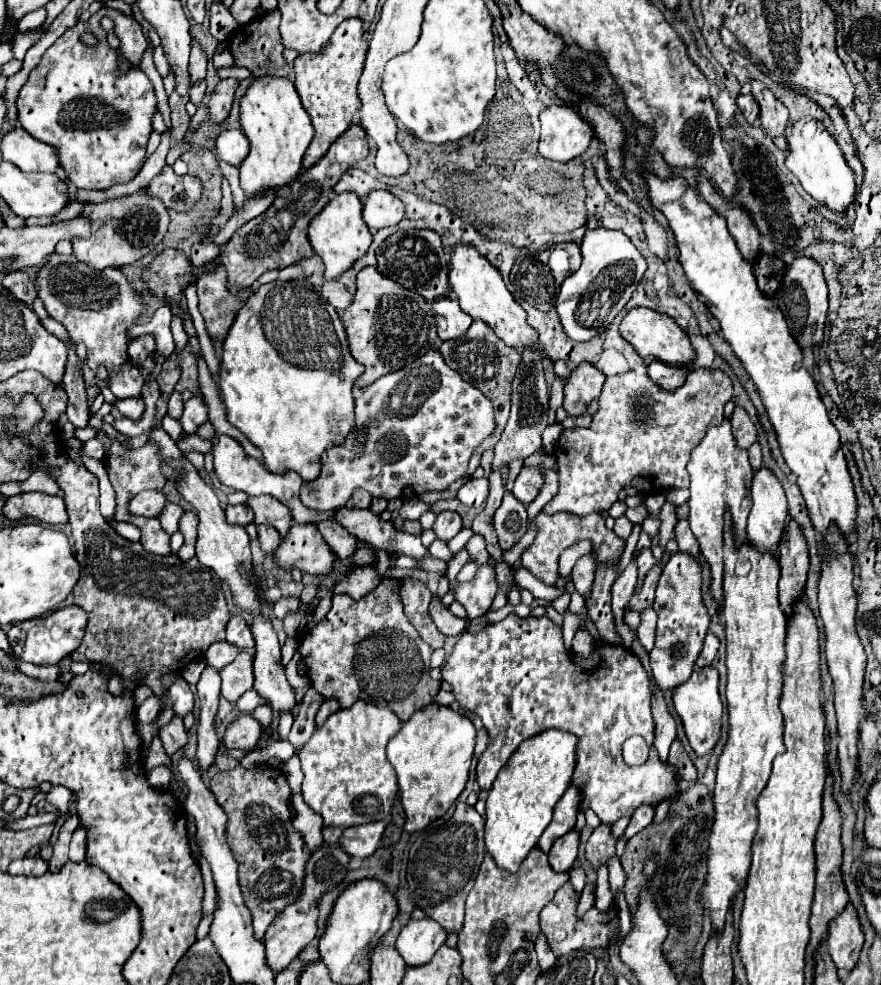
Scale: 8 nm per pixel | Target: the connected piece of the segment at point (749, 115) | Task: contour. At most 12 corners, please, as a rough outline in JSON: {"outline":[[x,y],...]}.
{"outline":[[752,94],[736,98],[750,124],[758,120],[758,108]]}

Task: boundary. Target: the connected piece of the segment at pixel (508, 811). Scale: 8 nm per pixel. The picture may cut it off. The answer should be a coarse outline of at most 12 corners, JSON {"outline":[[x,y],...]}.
{"outline":[[576,736],[524,740],[486,798],[484,842],[518,872],[570,786]]}

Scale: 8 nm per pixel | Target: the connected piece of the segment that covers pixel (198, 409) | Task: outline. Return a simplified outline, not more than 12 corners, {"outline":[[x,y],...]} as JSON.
{"outline":[[200,396],[184,404],[180,418],[186,434],[208,422],[208,406]]}

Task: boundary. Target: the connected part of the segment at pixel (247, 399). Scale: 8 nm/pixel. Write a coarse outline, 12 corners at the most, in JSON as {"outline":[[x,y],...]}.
{"outline":[[306,282],[224,340],[226,416],[274,474],[320,474],[364,372]]}

